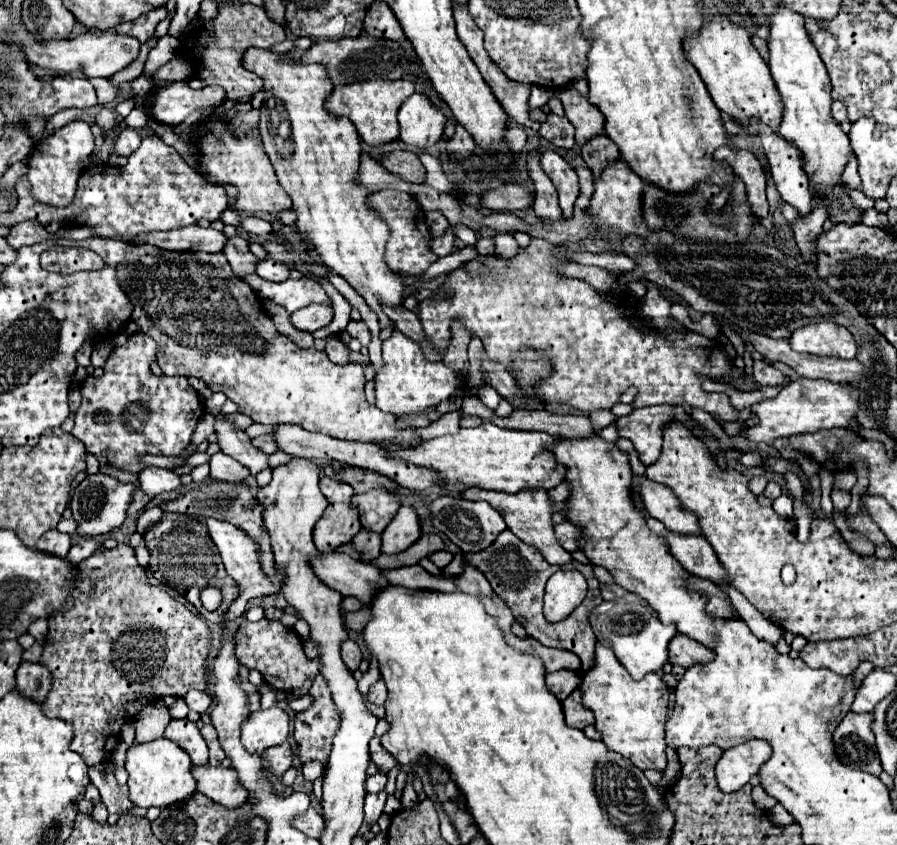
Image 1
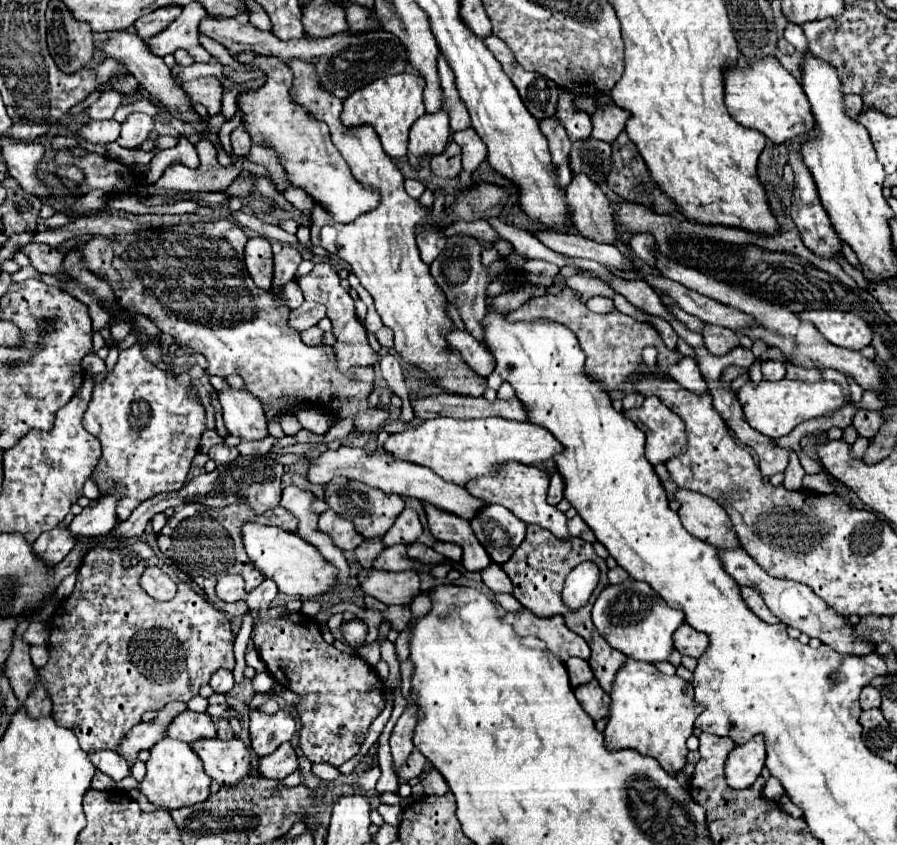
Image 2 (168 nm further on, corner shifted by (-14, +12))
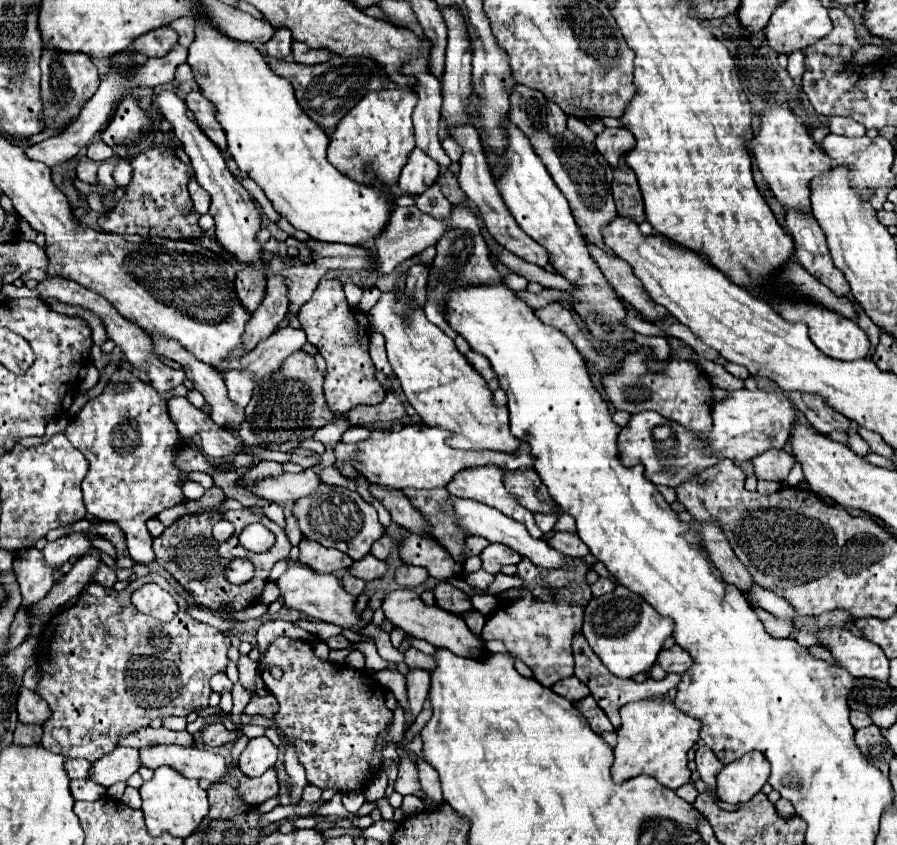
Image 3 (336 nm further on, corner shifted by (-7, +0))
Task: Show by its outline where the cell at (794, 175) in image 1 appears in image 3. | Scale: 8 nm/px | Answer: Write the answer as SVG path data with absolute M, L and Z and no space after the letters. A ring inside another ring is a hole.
M787 210L787 230L795 240L795 258L799 264L803 264L803 268L807 268L807 272L811 272L811 276L815 276L821 284L831 288L831 292L837 296L847 296L849 284L833 266L827 240L815 218L803 212Z

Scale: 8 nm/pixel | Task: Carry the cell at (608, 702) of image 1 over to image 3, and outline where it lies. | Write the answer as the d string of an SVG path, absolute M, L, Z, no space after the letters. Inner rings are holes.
M663 696L661 700L647 698L625 704L621 708L621 722L621 730L617 732L615 764L611 768L615 782L621 784L629 778L647 774L661 786L677 790L691 780L691 772L687 768L687 752L699 740L699 720L685 716L667 696Z

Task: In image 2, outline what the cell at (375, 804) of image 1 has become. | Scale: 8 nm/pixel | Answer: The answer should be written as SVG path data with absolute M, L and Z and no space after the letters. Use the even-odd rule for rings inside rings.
M408 698L408 706L404 710L404 714L398 718L394 730L392 730L392 736L390 736L390 748L392 748L392 766L394 766L394 772L398 772L408 756L412 754L414 750L414 744L412 744L412 728L416 724L416 702L412 698Z

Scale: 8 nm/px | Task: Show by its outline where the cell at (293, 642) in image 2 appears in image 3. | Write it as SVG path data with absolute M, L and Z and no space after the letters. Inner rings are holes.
M277 638L269 646L265 660L269 664L277 664L283 668L281 680L275 680L269 672L263 672L261 678L267 690L279 700L279 712L273 716L273 720L293 742L299 762L305 768L307 782L315 784L321 790L333 788L341 794L363 792L367 784L375 778L375 772L371 772L371 758L373 758L377 736L383 730L387 730L389 724L393 722L393 712L385 706L383 686L369 672L353 670L347 664L321 662L319 658L315 658L313 646L303 640Z

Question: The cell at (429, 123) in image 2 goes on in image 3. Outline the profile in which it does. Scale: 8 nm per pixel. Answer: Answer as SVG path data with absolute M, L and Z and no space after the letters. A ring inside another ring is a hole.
M415 148L411 152L407 166L401 170L399 188L409 196L419 196L429 186L435 184L437 174L439 174L439 164L433 158L429 158L425 152Z

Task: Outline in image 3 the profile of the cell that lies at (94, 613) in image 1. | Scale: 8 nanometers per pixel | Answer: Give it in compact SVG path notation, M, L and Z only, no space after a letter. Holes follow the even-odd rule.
M159 574L143 576L121 592L115 588L89 584L71 608L65 608L49 620L49 624L43 628L43 634L39 636L37 664L41 670L41 680L35 692L49 704L53 712L53 716L43 724L41 746L55 754L95 762L101 756L113 752L119 738L149 726L149 722L155 718L187 716L189 712L207 708L211 694L209 680L213 674L225 670L229 662L229 646L231 642L227 634L209 624L197 622L187 614L185 598ZM145 580L155 580L161 588L171 592L179 606L177 618L171 622L159 622L153 616L141 614L133 606L131 594L137 586L143 586Z

